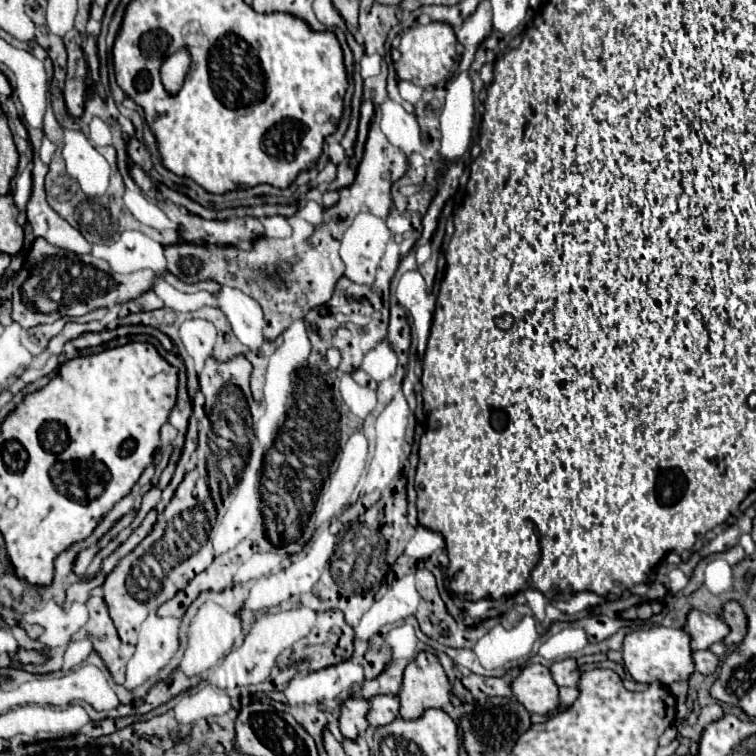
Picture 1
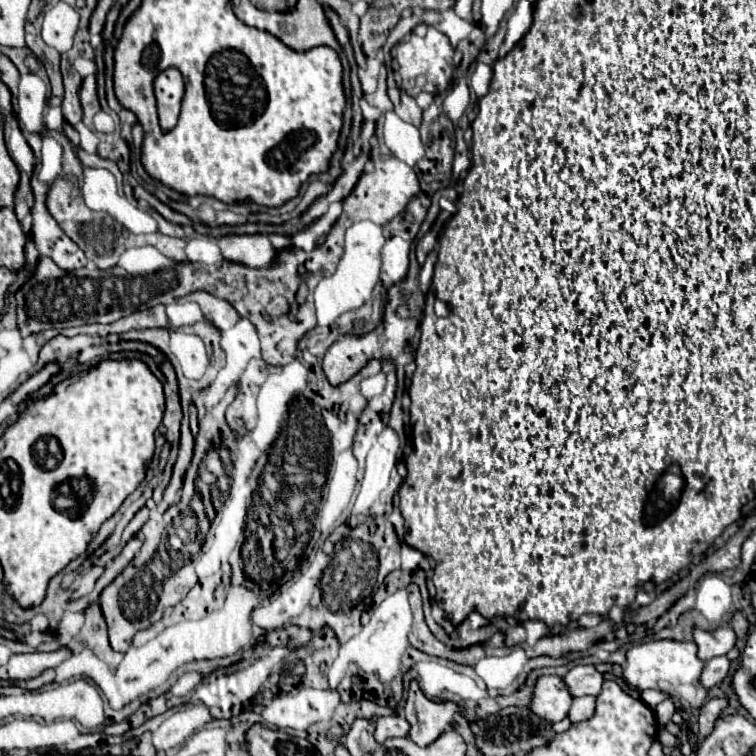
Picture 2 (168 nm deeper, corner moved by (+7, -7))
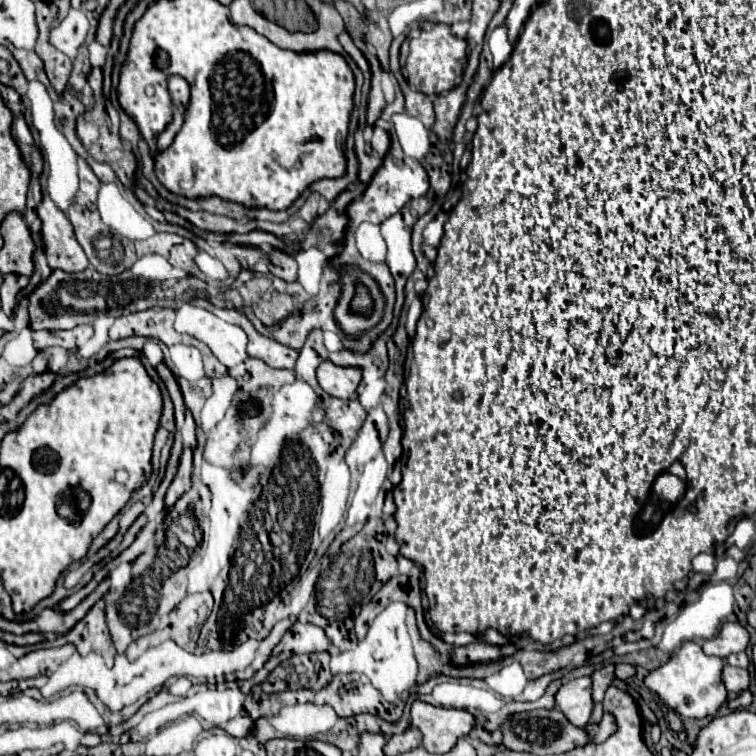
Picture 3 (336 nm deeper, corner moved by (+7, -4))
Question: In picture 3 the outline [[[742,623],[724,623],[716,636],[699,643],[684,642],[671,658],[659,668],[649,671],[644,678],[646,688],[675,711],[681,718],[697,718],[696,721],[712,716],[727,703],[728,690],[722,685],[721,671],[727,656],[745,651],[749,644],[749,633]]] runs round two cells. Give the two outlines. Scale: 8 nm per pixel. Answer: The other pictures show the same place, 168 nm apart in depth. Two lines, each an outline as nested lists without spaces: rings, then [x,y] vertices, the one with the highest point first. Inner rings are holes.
[[[738,621],[724,623],[716,636],[701,642],[702,650],[725,660],[730,654],[745,651],[750,640],[747,631]]]
[[[698,641],[684,642],[671,658],[659,668],[649,671],[644,678],[646,688],[675,711],[681,718],[697,718],[696,721],[712,716],[727,703],[728,690],[722,685],[721,671],[725,660],[709,656]]]

